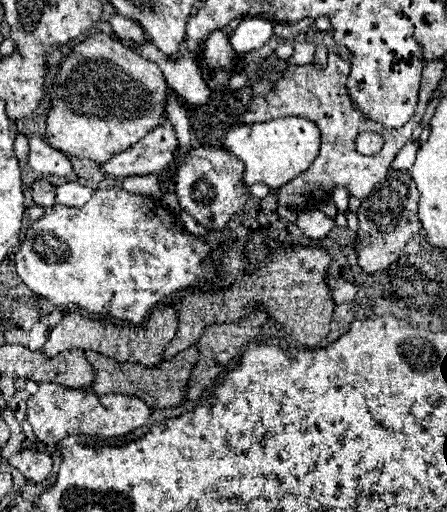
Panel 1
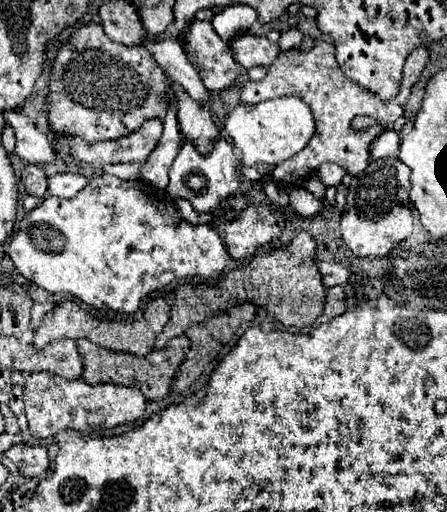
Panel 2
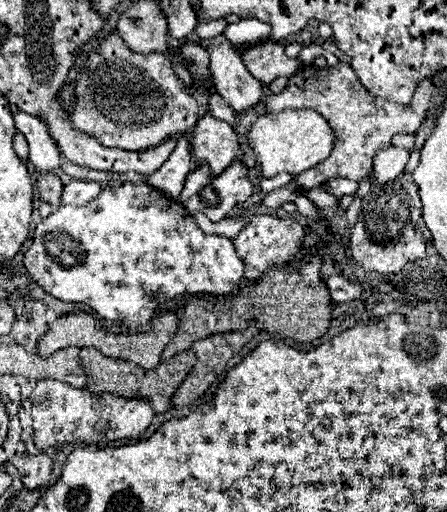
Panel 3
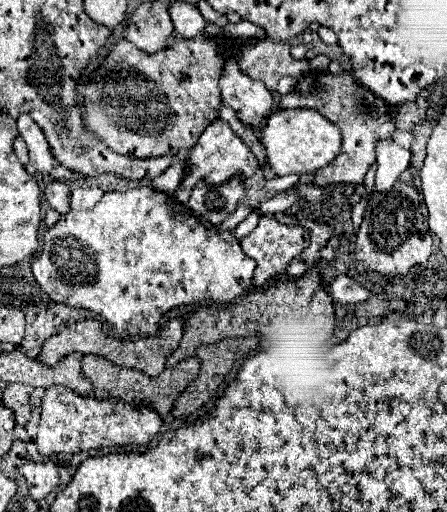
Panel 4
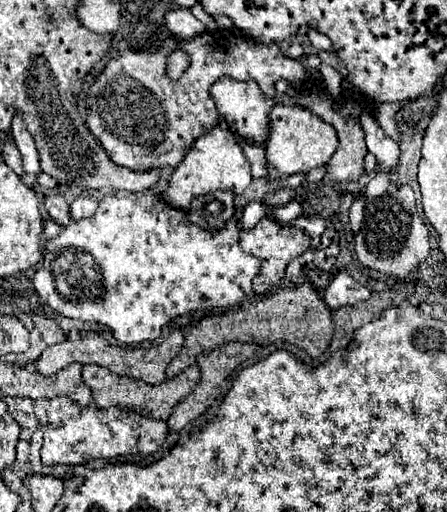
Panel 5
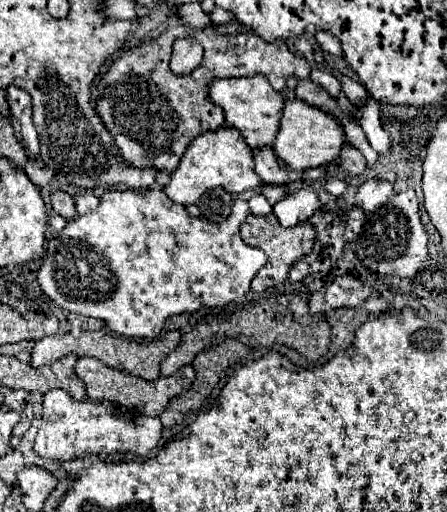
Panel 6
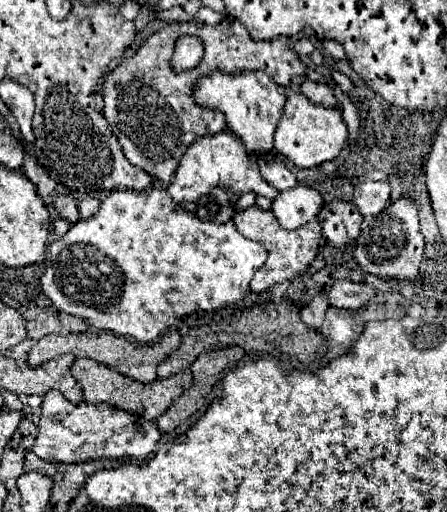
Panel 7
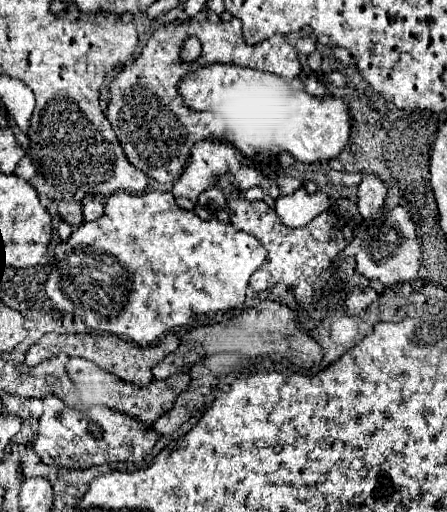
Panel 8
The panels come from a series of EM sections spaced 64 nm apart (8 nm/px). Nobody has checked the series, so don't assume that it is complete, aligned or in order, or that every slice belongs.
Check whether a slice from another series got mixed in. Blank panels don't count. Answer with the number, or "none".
none

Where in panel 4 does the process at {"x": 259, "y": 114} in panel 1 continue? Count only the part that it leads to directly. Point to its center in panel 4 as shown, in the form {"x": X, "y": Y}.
{"x": 364, "y": 119}

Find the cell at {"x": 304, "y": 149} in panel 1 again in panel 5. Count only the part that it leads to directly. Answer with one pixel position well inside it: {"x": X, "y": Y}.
{"x": 299, "y": 140}

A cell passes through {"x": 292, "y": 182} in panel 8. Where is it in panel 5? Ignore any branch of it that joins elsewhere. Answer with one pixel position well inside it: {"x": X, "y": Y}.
{"x": 256, "y": 155}

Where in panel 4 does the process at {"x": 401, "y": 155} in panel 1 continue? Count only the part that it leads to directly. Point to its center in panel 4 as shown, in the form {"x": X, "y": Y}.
{"x": 392, "y": 160}

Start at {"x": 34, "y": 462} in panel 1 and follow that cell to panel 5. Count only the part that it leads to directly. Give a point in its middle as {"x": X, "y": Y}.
{"x": 46, "y": 491}

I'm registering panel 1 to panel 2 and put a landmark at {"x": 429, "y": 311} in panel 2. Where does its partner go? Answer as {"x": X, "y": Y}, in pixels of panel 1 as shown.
{"x": 435, "y": 330}

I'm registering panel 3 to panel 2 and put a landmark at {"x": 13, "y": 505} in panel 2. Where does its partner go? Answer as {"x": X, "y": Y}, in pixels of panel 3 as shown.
{"x": 17, "y": 511}

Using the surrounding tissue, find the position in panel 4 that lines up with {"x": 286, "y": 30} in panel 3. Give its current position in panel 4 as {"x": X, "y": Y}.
{"x": 289, "y": 32}

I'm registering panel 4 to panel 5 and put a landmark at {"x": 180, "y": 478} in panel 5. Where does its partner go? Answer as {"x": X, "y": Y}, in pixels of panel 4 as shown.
{"x": 174, "y": 473}

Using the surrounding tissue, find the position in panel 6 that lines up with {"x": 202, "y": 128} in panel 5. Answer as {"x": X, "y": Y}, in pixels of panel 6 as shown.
{"x": 207, "y": 123}

